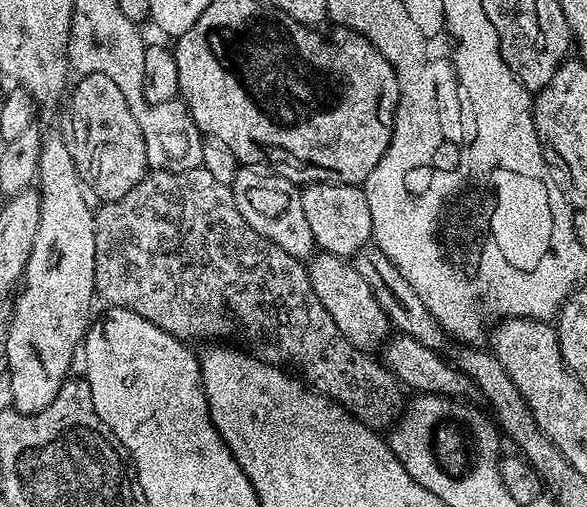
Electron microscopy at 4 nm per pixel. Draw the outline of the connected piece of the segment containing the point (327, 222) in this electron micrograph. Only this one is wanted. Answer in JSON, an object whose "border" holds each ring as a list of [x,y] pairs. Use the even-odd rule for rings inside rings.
{"border":[[[310,182],[301,190],[301,199],[303,212],[307,215],[307,224],[311,228],[311,236],[324,253],[352,256],[370,245],[373,237],[371,208],[367,208],[367,196],[360,185],[348,182]]]}

